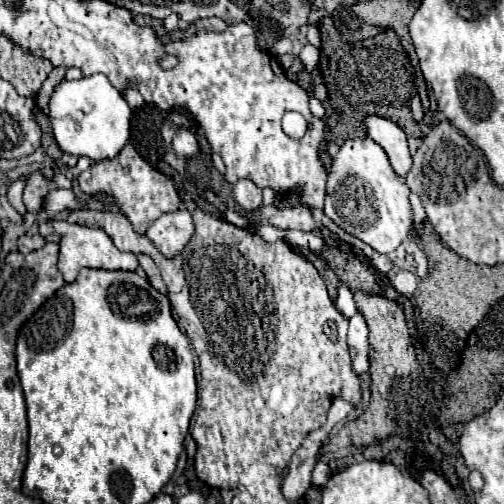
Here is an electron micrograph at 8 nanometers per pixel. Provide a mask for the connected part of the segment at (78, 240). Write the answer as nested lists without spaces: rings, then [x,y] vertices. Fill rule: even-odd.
[[[62,220],[40,222],[40,234],[58,234],[60,236],[60,260],[58,270],[66,282],[74,282],[82,268],[102,268],[102,270],[136,270],[138,260],[130,252],[122,252],[114,246],[112,238],[102,228],[88,228],[78,224],[68,224]]]

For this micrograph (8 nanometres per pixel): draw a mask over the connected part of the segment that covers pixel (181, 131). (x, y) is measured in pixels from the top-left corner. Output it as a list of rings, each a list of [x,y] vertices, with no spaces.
[[[178,128],[176,134],[174,134],[172,144],[174,144],[174,150],[176,150],[178,156],[186,156],[188,158],[188,156],[198,154],[198,140],[188,128]]]

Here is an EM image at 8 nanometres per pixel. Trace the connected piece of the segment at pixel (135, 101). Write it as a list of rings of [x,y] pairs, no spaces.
[[[128,86],[128,88],[124,90],[124,98],[126,98],[126,102],[128,102],[132,108],[140,108],[140,106],[144,104],[142,94],[140,94],[136,88],[132,88],[132,86]]]

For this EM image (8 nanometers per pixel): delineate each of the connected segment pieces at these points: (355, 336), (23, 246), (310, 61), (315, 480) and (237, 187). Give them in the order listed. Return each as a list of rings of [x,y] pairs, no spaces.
[[[354,314],[350,318],[348,326],[348,352],[352,358],[352,368],[356,374],[364,374],[368,370],[368,328],[360,314]]]
[[[24,234],[24,236],[18,238],[18,250],[20,250],[22,254],[28,254],[28,252],[32,252],[32,250],[38,250],[38,248],[42,248],[44,244],[46,244],[46,240],[44,240],[42,236]]]
[[[307,43],[299,54],[299,58],[302,60],[306,71],[311,73],[318,65],[320,50]]]
[[[318,462],[318,464],[314,466],[314,472],[312,472],[312,484],[314,484],[314,486],[324,486],[326,480],[328,480],[328,476],[330,476],[328,464]]]
[[[238,180],[234,184],[234,198],[244,210],[254,210],[262,204],[262,190],[252,180]]]

